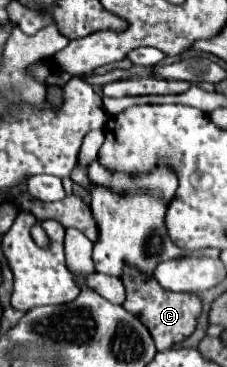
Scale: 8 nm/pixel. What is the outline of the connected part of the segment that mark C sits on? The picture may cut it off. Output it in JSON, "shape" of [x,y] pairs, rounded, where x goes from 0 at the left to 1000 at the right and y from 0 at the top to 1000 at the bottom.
{"shape":[[[555,736],[555,752],[537,763],[555,779],[546,839],[573,856],[608,861],[652,888],[696,954],[740,954],[758,937],[802,932],[811,921],[828,921],[855,905],[863,872],[881,861],[881,817],[855,801],[722,790],[722,785],[705,785],[705,774],[678,768],[678,757],[634,768],[634,757],[608,752],[590,736]]]}

